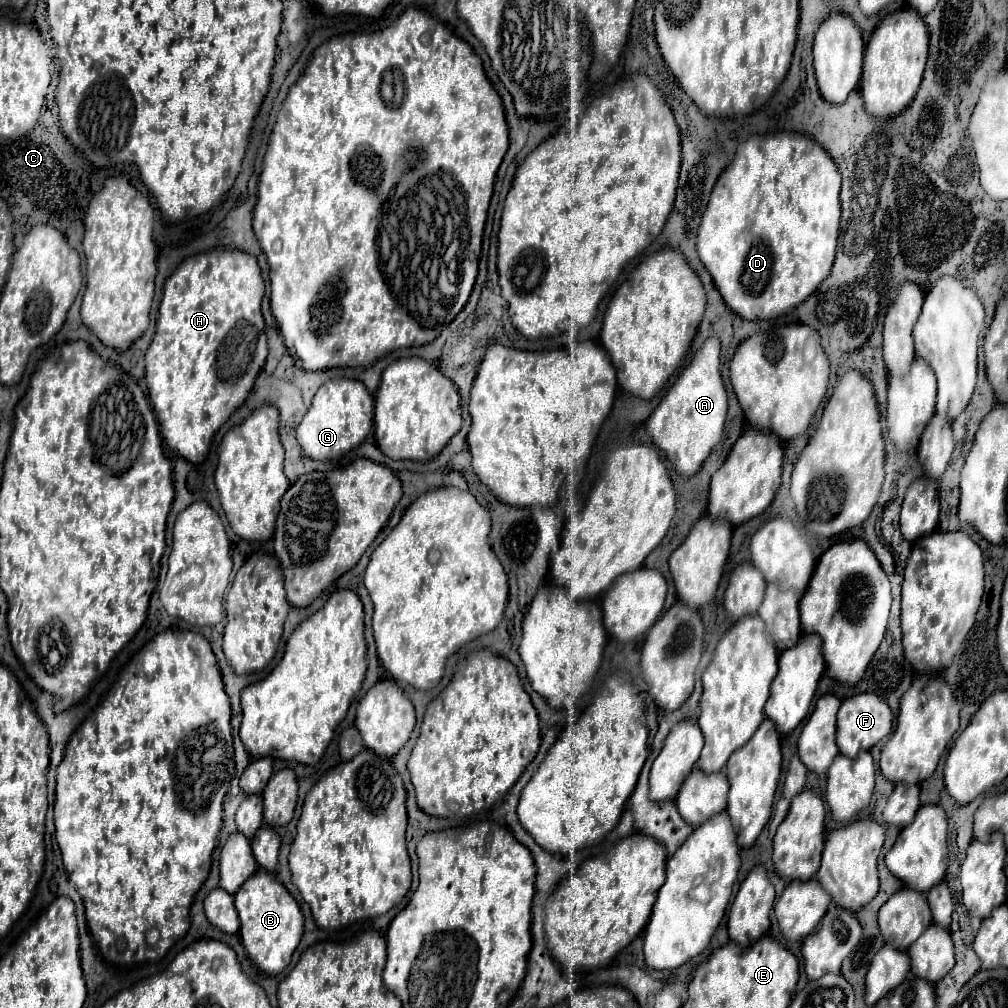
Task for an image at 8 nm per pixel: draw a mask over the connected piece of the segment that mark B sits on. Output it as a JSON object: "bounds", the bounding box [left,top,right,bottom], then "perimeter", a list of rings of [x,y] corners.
{"bounds":[234,868,304,974],"perimeter":[[[258,868],[258,872],[254,872],[254,876],[250,876],[234,894],[234,906],[240,916],[240,940],[250,960],[266,974],[282,972],[290,964],[304,928],[300,906],[292,894],[276,880],[274,874]]]}

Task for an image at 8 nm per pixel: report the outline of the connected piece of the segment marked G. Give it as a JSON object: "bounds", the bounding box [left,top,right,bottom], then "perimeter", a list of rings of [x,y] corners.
{"bounds":[296,378,374,460],"perimeter":[[[336,378],[318,388],[310,410],[302,418],[296,438],[302,446],[304,456],[314,460],[334,460],[344,452],[356,448],[372,430],[374,418],[374,398],[366,386],[358,380]]]}

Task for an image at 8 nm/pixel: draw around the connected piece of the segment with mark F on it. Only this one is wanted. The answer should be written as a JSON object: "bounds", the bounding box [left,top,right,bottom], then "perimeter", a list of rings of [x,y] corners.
{"bounds":[836,692,892,758],"perimeter":[[[864,692],[864,694],[856,694],[852,698],[846,698],[842,702],[842,706],[838,710],[838,732],[836,732],[836,744],[840,748],[840,754],[844,754],[848,758],[856,758],[856,754],[860,750],[870,750],[890,732],[892,732],[892,712],[882,696]]]}

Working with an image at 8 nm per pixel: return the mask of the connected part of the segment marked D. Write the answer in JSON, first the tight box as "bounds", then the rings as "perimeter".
{"bounds":[696,132,842,320],"perimeter":[[[798,132],[756,134],[756,136],[748,138],[746,142],[738,144],[734,160],[730,162],[730,166],[726,166],[726,170],[720,174],[718,182],[712,188],[712,200],[708,202],[708,208],[704,210],[704,216],[702,216],[702,222],[698,228],[698,236],[696,236],[698,238],[696,250],[700,252],[700,260],[706,264],[708,272],[714,278],[716,288],[720,290],[724,302],[728,304],[728,308],[732,312],[736,312],[738,316],[742,316],[746,320],[772,320],[772,318],[778,318],[778,316],[794,310],[822,284],[822,280],[832,270],[832,262],[834,262],[834,254],[836,254],[836,240],[838,240],[838,226],[840,226],[840,200],[838,200],[840,182],[842,182],[842,178],[840,178],[836,164],[832,162],[828,152],[810,136],[804,136]]]}

